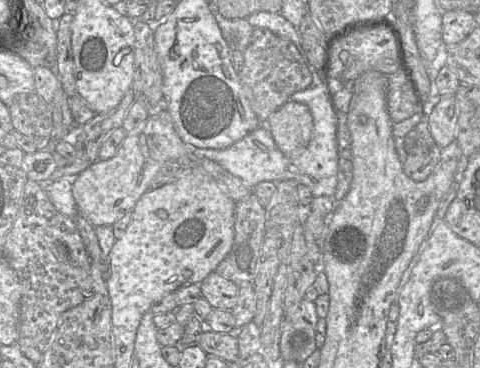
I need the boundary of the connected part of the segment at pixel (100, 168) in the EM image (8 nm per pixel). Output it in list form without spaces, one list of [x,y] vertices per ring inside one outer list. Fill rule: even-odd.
[[[168,110],[149,116],[141,132],[125,137],[113,158],[97,160],[75,178],[72,192],[79,213],[94,227],[112,227],[124,215],[132,213],[166,162],[194,153],[195,149],[195,146],[181,140]]]

